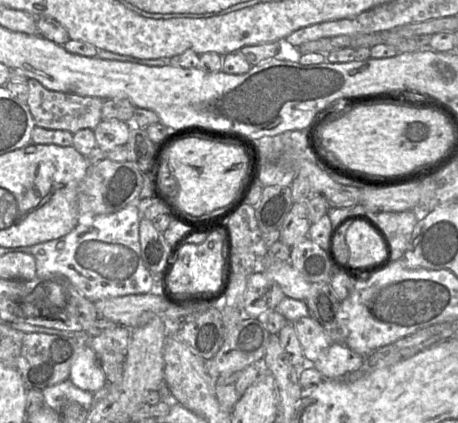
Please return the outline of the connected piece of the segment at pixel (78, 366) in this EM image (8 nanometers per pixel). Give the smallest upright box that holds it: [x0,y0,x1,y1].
[68,347,106,394]

